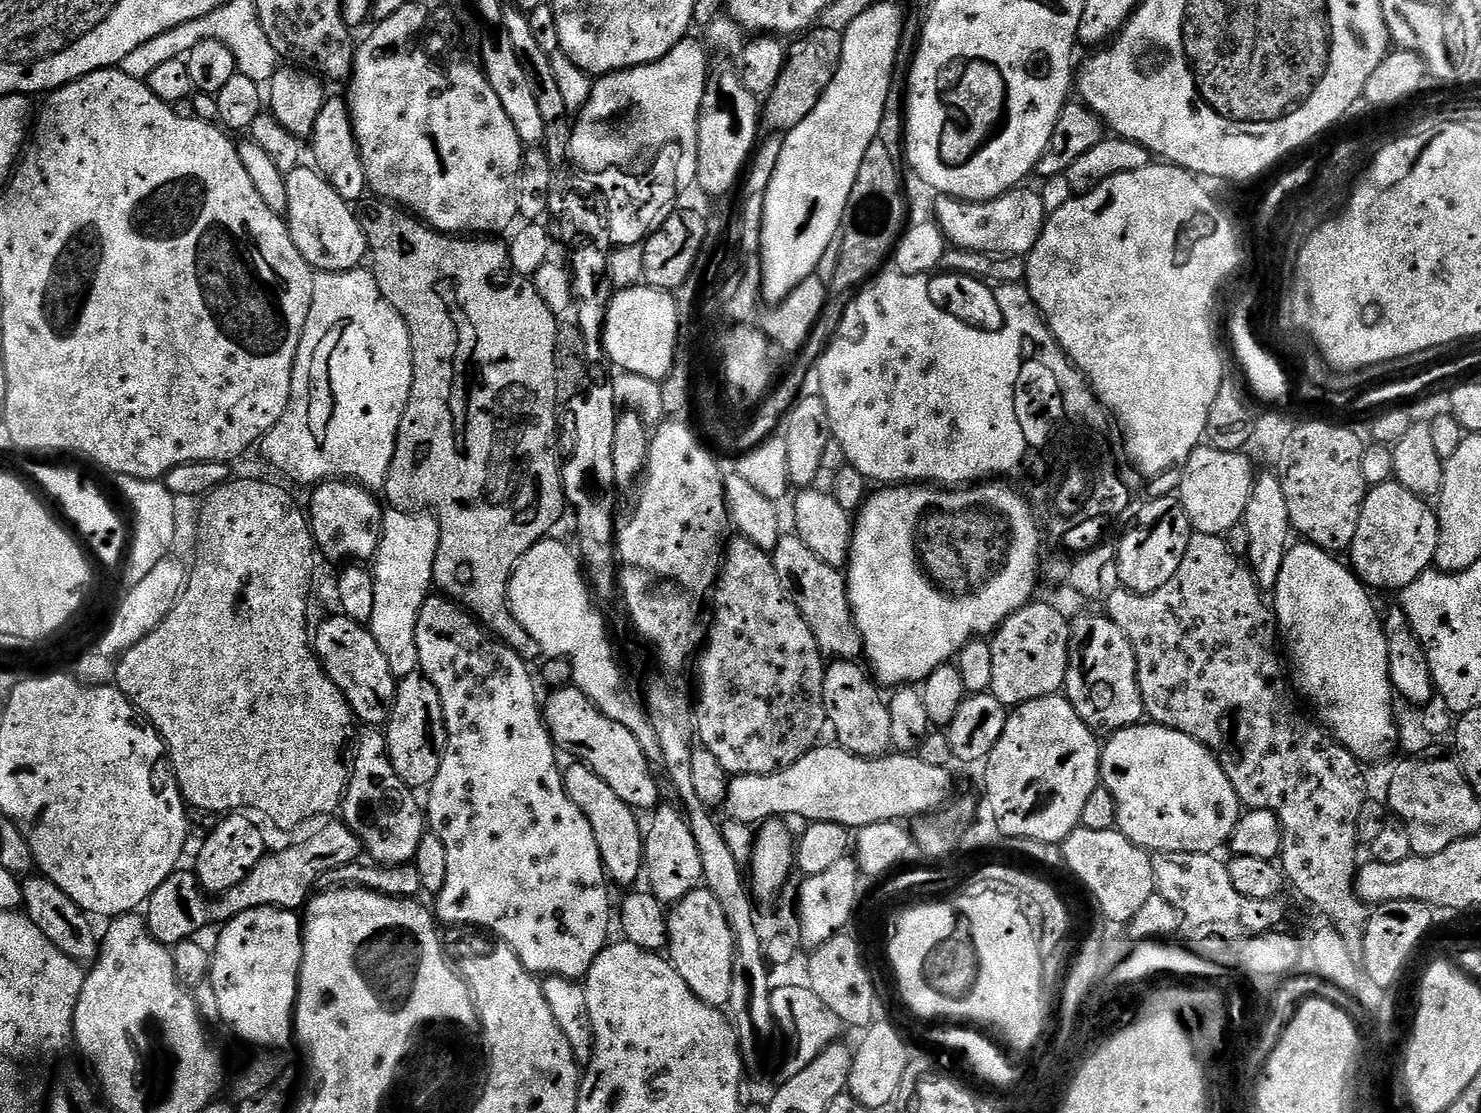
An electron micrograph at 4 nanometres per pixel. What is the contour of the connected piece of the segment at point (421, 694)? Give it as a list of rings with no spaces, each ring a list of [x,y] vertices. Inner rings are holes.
[[[419,671],[410,673],[397,683],[396,701],[386,725],[386,735],[390,762],[394,770],[398,770],[398,778],[414,790],[424,790],[432,785],[442,766],[448,731],[438,690]]]

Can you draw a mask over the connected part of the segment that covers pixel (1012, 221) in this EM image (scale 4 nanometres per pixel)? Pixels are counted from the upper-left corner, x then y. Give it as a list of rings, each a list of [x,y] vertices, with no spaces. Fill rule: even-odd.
[[[1021,186],[1004,192],[993,200],[955,200],[953,196],[937,195],[931,215],[945,241],[962,252],[981,252],[987,256],[1027,257],[1044,229],[1046,213],[1039,191]]]

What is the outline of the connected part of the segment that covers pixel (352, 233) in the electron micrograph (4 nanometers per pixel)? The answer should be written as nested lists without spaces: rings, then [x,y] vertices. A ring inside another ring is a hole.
[[[301,166],[290,170],[284,181],[288,207],[286,223],[294,246],[298,246],[298,254],[302,254],[316,272],[351,272],[353,268],[361,267],[369,255],[368,239],[353,205],[330,186],[315,167]]]

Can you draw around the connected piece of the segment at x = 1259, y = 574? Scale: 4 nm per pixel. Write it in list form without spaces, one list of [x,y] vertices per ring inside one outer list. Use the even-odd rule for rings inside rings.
[[[1264,472],[1255,477],[1250,502],[1246,506],[1242,522],[1246,526],[1246,534],[1250,534],[1250,550],[1246,563],[1252,569],[1260,591],[1271,593],[1278,582],[1278,570],[1282,568],[1284,555],[1290,547],[1288,532],[1293,531],[1290,510],[1286,510],[1286,494],[1282,494],[1279,475],[1272,473],[1271,476],[1270,473]]]

